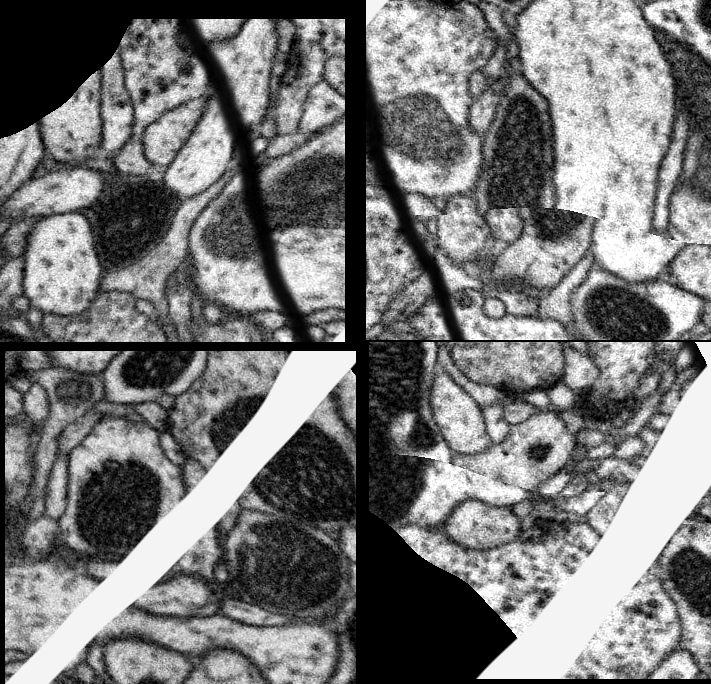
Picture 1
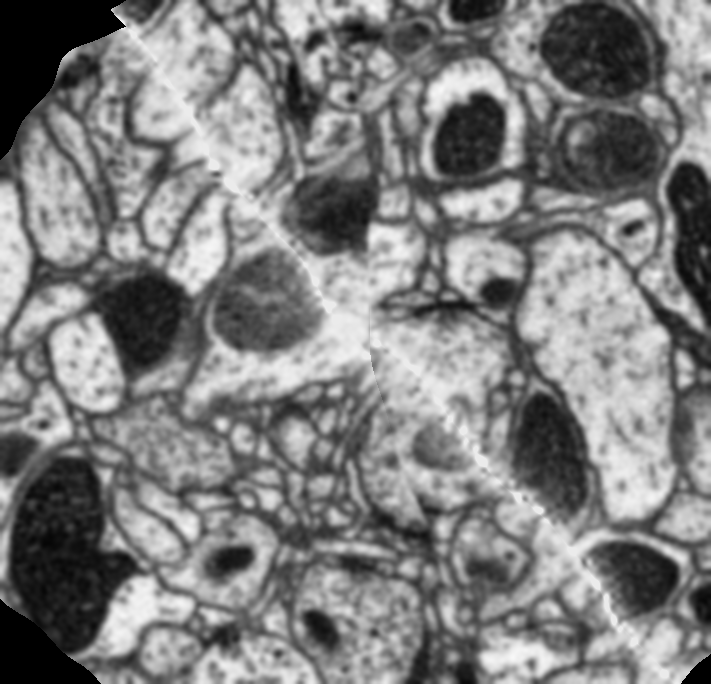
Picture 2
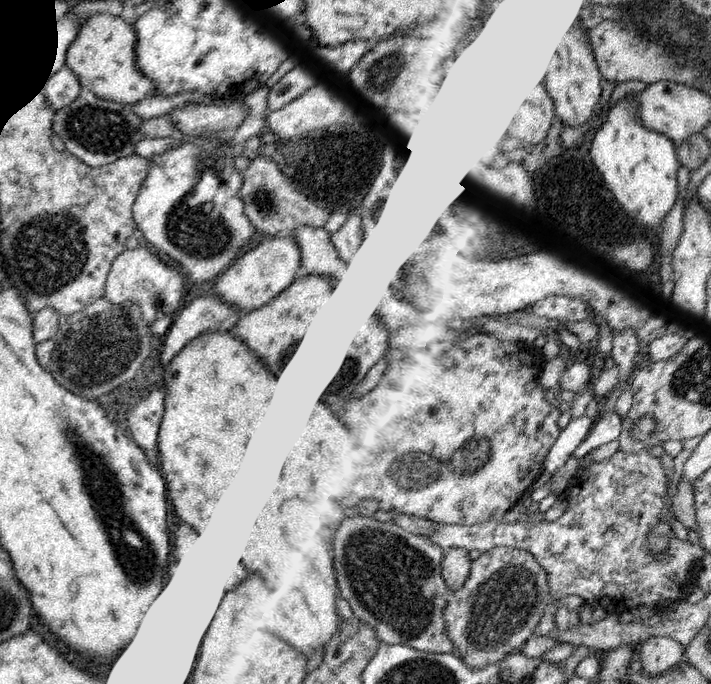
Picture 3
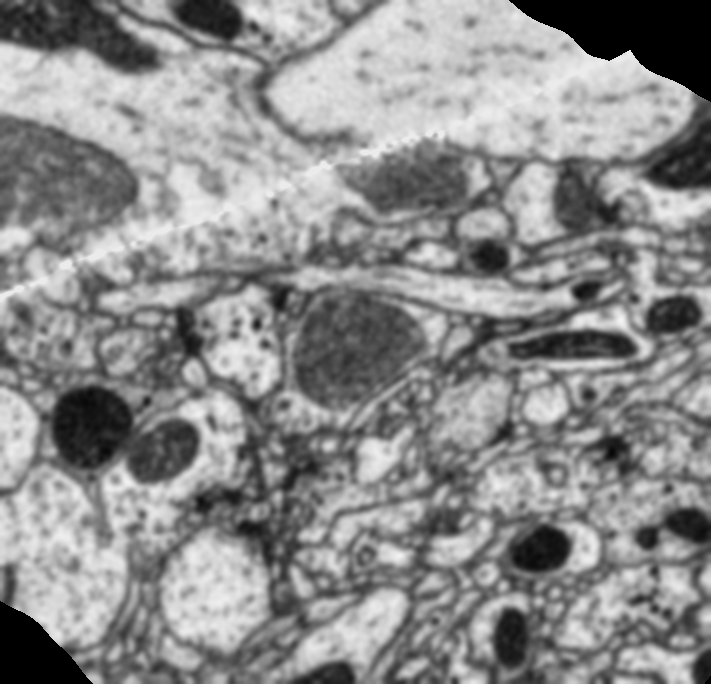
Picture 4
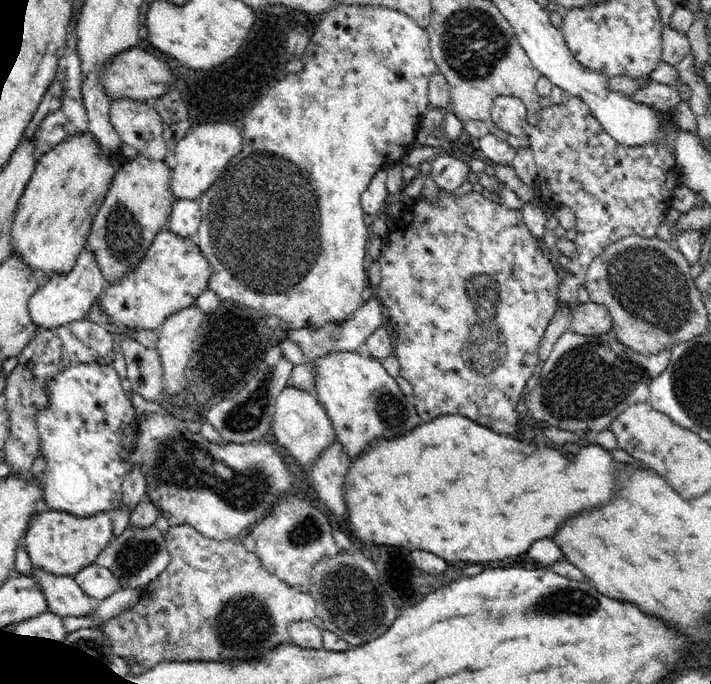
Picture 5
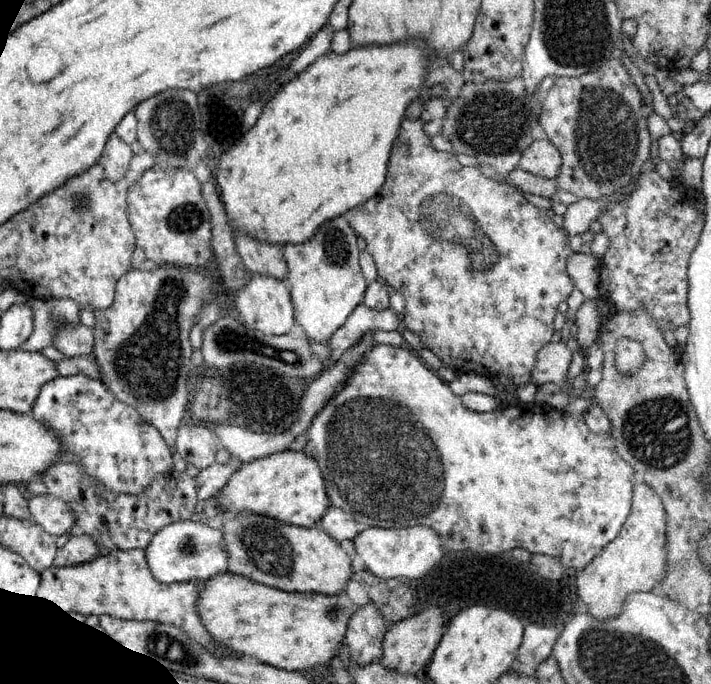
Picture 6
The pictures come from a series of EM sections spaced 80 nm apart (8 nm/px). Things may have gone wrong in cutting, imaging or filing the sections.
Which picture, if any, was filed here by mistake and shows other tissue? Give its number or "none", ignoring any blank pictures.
4

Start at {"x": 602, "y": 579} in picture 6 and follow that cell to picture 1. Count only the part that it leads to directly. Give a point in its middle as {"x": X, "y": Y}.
{"x": 459, "y": 416}

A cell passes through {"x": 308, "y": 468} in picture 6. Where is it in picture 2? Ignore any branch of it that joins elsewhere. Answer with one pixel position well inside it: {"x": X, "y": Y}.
{"x": 242, "y": 143}

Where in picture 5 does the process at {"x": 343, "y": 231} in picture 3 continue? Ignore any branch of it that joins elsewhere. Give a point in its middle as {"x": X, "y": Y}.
{"x": 349, "y": 337}

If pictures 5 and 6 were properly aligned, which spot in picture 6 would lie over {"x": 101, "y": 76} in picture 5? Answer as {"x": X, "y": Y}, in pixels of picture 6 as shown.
{"x": 376, "y": 681}

